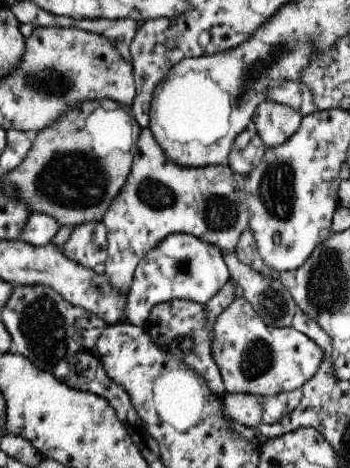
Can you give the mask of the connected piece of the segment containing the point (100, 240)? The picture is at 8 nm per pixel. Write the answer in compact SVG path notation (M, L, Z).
M92 221L76 225L64 244L60 245L62 254L98 273L105 272L107 259L107 228L103 221Z

